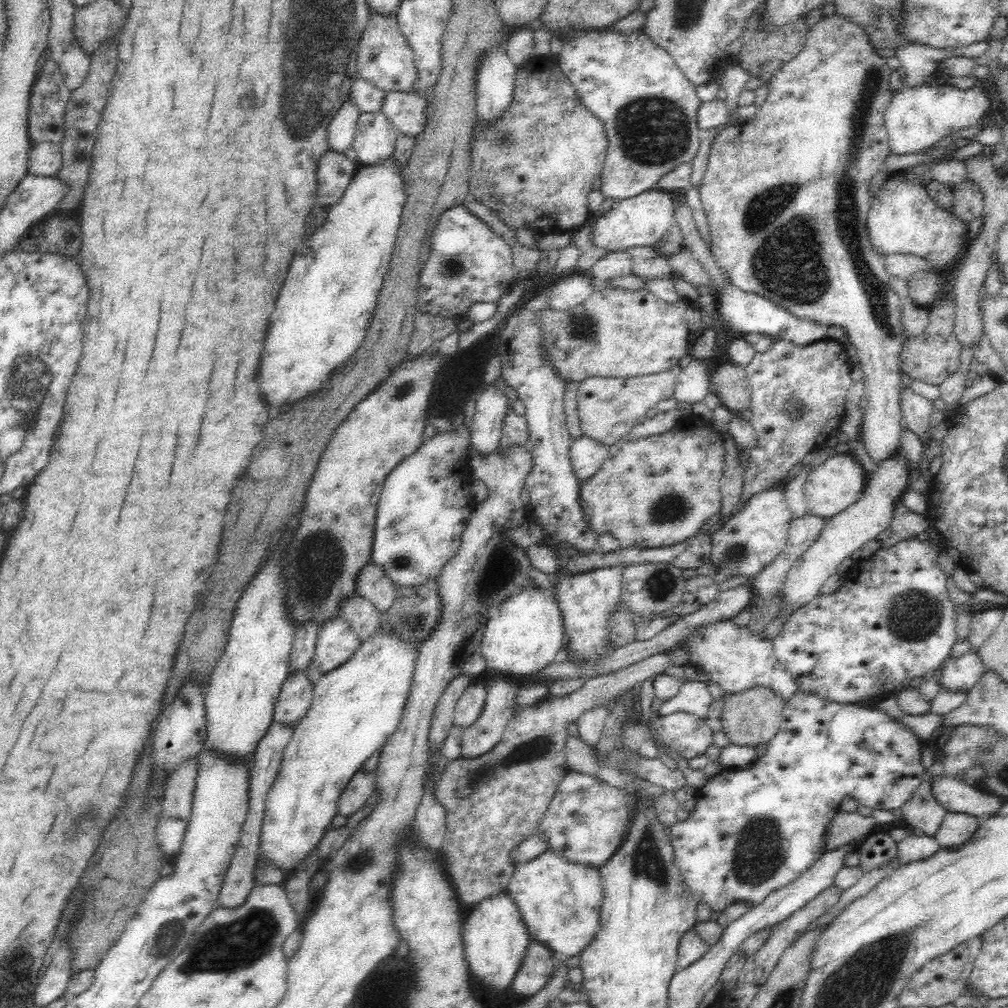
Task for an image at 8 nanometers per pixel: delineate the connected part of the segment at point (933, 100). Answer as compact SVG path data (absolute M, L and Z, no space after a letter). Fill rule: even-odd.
M948 82L936 86L902 87L892 94L885 110L889 147L894 154L918 153L939 140L973 126L990 111L990 98L980 87L961 89Z

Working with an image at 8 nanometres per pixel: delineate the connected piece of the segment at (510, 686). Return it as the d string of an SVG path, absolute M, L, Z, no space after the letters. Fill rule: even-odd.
M502 677L488 678L483 680L482 686L486 691L484 708L480 710L476 722L464 729L463 739L461 740L463 758L477 758L492 750L496 743L500 742L505 726L510 722L517 708L515 704L520 686L518 682L510 682L510 680Z

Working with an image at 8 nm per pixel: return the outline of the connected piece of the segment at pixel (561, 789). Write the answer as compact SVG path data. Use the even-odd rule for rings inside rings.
M568 772L560 782L555 798L549 802L548 814L537 826L549 839L549 849L570 862L602 866L620 846L622 836L633 816L634 799L623 789L611 787L593 775Z

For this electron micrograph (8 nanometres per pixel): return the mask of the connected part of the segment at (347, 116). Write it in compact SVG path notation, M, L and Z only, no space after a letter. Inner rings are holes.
M346 100L334 115L327 128L328 148L336 153L344 153L351 148L356 132L360 109Z

